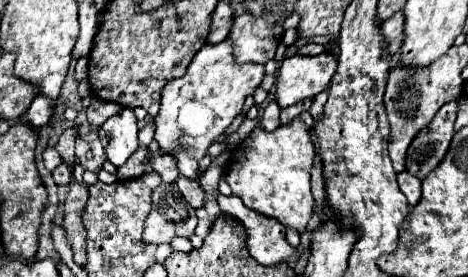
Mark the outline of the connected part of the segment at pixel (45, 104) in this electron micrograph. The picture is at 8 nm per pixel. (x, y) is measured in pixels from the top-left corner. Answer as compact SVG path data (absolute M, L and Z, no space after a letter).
M36 96L36 98L32 100L30 108L24 112L24 116L18 118L18 122L30 124L30 126L34 126L34 128L40 128L40 126L48 124L52 112L54 112L54 108L52 108L50 100L44 98L44 96Z

